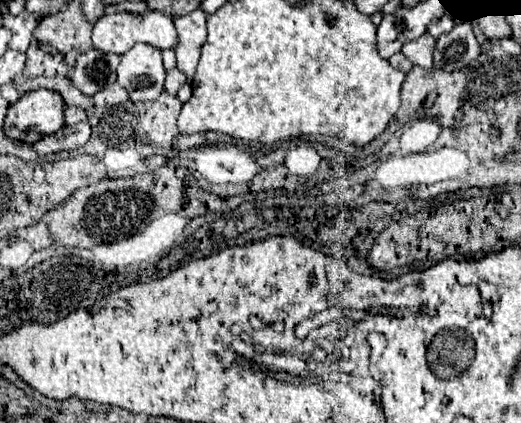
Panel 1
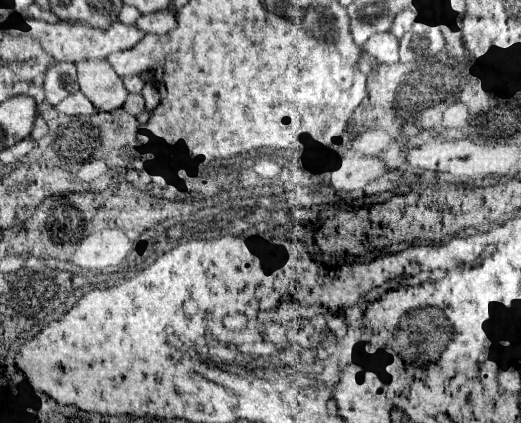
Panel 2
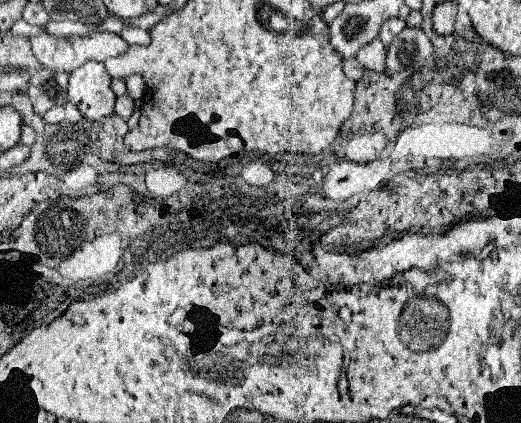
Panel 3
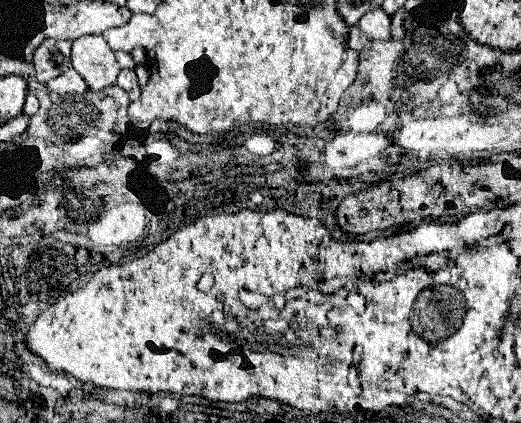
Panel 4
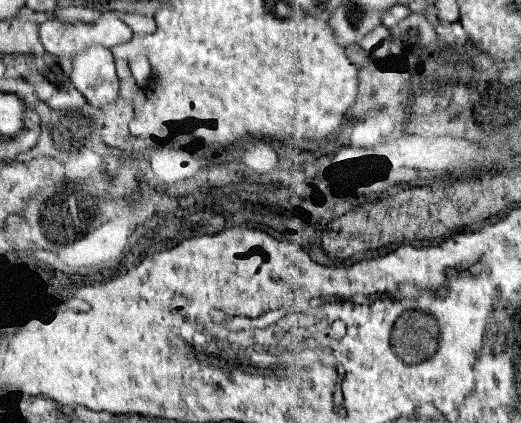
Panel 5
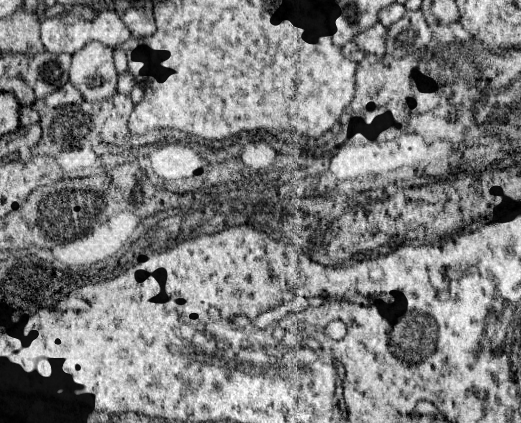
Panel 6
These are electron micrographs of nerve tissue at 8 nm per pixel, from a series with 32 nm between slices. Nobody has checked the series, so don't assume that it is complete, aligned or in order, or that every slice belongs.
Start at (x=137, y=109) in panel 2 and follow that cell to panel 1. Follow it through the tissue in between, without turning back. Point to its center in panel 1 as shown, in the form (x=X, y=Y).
(x=175, y=81)

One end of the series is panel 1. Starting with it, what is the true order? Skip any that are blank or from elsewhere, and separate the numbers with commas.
1, 6, 5, 3, 4, 2

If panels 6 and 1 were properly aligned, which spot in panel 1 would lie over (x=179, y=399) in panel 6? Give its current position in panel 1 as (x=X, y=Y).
(x=217, y=405)

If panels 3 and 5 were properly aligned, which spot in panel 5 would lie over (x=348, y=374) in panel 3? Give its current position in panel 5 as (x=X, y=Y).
(x=342, y=386)

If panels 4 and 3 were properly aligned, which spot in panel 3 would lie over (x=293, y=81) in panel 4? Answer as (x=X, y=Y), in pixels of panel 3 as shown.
(x=292, y=113)

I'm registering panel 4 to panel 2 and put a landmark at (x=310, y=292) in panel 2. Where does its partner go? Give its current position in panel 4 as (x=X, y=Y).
(x=329, y=269)

